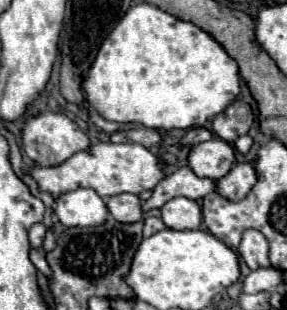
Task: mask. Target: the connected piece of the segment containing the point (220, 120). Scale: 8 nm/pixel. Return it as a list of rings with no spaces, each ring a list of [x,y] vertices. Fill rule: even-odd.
[[[235,100],[225,112],[215,116],[213,134],[229,144],[233,144],[239,136],[245,136],[253,124],[251,106],[243,100]]]

